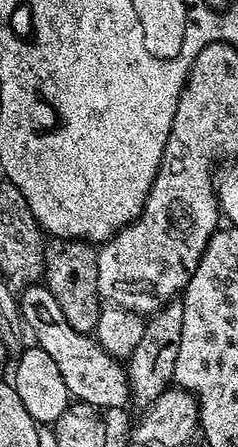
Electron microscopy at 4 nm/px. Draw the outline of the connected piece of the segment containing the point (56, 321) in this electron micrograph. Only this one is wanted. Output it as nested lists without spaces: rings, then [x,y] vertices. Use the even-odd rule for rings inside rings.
[[[32,284],[22,291],[21,309],[23,321],[35,333],[34,341],[57,364],[72,399],[88,402],[100,408],[123,406],[132,397],[128,371],[120,359],[114,358],[91,334],[82,334],[63,318],[57,300],[47,291],[46,285]]]

